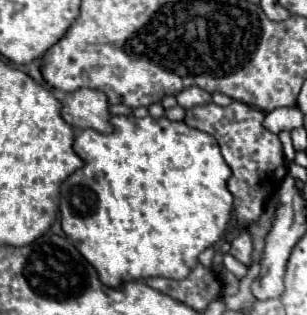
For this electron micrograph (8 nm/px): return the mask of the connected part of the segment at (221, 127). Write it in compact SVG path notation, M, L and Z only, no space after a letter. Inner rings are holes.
M233 100L229 106L217 106L213 102L203 106L193 106L185 110L185 118L183 118L187 126L207 132L219 142L221 154L227 166L231 168L231 178L227 182L227 188L233 194L233 212L235 212L237 226L241 230L239 236L235 236L235 240L231 242L231 254L237 260L241 260L245 266L249 266L251 250L253 250L249 226L261 218L265 210L265 202L279 190L289 168L279 136L269 132L263 126L263 120L265 120L263 110L257 110L237 100Z

